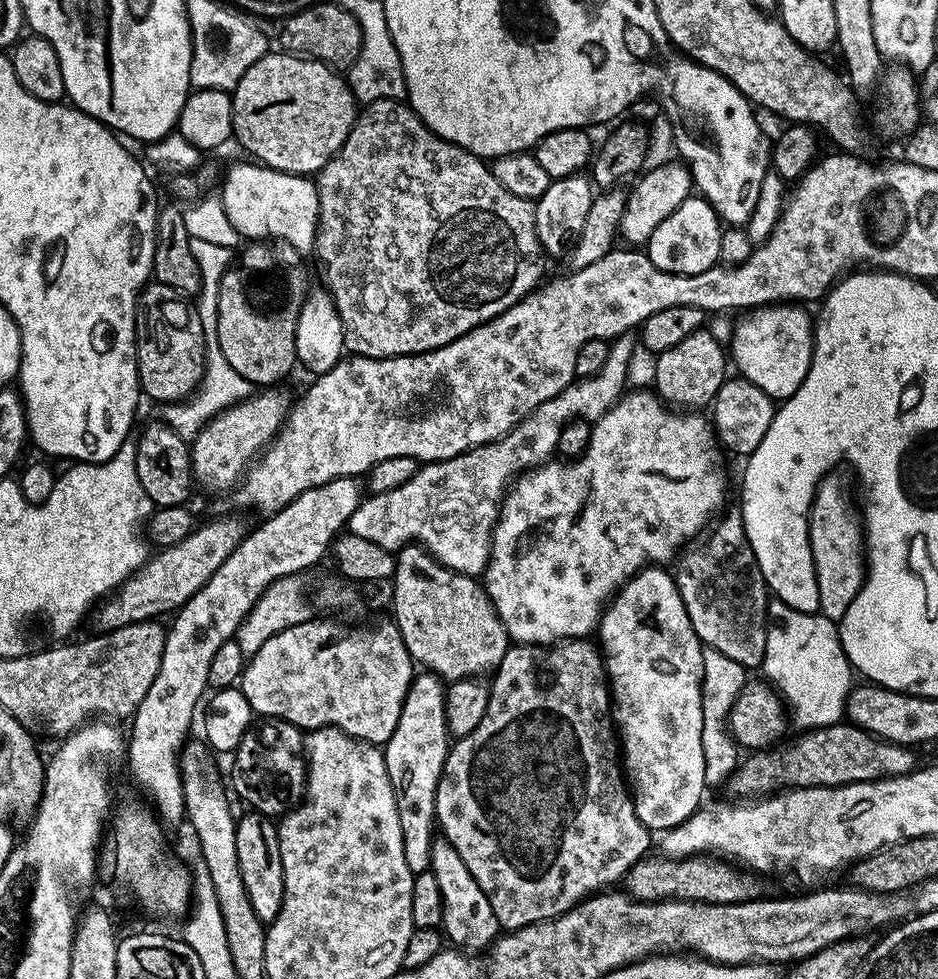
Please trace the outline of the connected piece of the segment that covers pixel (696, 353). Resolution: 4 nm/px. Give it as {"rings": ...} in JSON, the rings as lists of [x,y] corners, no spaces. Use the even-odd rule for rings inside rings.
{"rings":[[[711,330],[692,332],[673,348],[659,353],[655,360],[657,388],[655,391],[672,406],[696,406],[692,404],[704,404],[707,400],[709,403],[724,384],[726,379],[724,371],[730,368],[725,345],[714,338]]]}

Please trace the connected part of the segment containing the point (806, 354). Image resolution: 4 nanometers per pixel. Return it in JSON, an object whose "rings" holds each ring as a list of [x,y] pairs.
{"rings":[[[780,302],[775,306],[757,307],[749,311],[741,324],[737,323],[732,330],[730,341],[730,360],[733,365],[740,367],[739,375],[758,386],[773,401],[789,400],[802,386],[806,374],[812,365],[812,350],[814,347],[814,320],[800,308],[791,308],[791,303]]]}

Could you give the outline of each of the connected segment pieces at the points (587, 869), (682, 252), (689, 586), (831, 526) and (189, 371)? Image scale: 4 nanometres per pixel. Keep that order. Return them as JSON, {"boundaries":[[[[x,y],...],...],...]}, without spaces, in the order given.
{"boundaries":[[[[572,640],[567,642],[560,642],[557,648],[553,646],[512,646],[505,651],[504,655],[500,657],[498,661],[498,667],[500,669],[496,672],[496,677],[490,680],[490,691],[488,694],[488,705],[486,706],[486,714],[482,718],[482,722],[478,722],[478,726],[470,734],[459,737],[449,747],[448,756],[444,759],[444,769],[440,775],[440,781],[436,787],[436,822],[441,832],[443,839],[450,842],[450,846],[454,846],[454,850],[461,856],[462,862],[466,862],[466,870],[470,870],[470,874],[474,874],[474,882],[478,882],[478,886],[482,886],[482,890],[486,894],[486,898],[490,902],[490,910],[494,910],[496,920],[499,922],[501,929],[515,930],[518,928],[525,928],[531,924],[537,924],[543,920],[552,920],[555,916],[562,915],[563,912],[569,912],[569,910],[575,905],[580,903],[581,900],[593,895],[597,890],[607,889],[615,882],[623,881],[624,877],[628,875],[630,869],[632,869],[640,860],[649,855],[651,846],[653,847],[654,840],[650,835],[650,829],[640,821],[638,814],[634,810],[634,802],[630,795],[629,785],[626,783],[625,773],[622,771],[622,764],[616,761],[616,744],[618,748],[618,740],[614,735],[614,728],[608,725],[608,688],[604,685],[604,664],[600,661],[600,656],[587,644],[584,640]]],[[[692,194],[650,234],[646,253],[660,271],[686,276],[702,274],[715,268],[721,259],[720,228],[722,221],[711,204],[703,196]]],[[[692,552],[688,556],[688,572],[678,576],[678,587],[701,645],[726,654],[726,658],[734,658],[746,670],[763,665],[770,593],[759,568],[749,566],[743,572],[732,552]]],[[[825,475],[816,486],[816,498],[808,514],[808,545],[816,571],[819,611],[829,620],[840,622],[864,584],[865,545],[862,543],[862,528],[858,523],[858,508],[852,505],[852,496],[843,478],[832,475]]],[[[152,282],[145,287],[138,301],[139,307],[148,311],[145,316],[143,313],[142,323],[136,330],[136,367],[140,369],[140,387],[147,399],[149,396],[159,402],[183,401],[191,397],[191,392],[205,379],[204,324],[199,314],[184,300],[187,299],[170,286]]]]}

